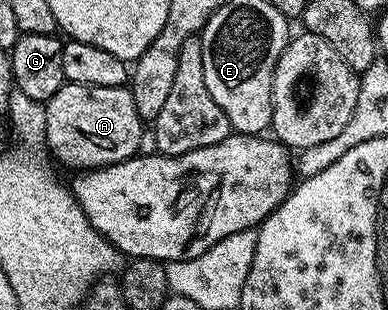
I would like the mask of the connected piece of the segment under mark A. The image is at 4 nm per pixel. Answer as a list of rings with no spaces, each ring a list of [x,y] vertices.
[[[64,82],[57,93],[48,99],[45,113],[45,144],[67,167],[75,169],[98,169],[120,163],[126,159],[133,159],[139,154],[141,133],[145,130],[145,120],[137,113],[137,104],[133,101],[130,86],[110,87],[109,85],[77,85]]]

